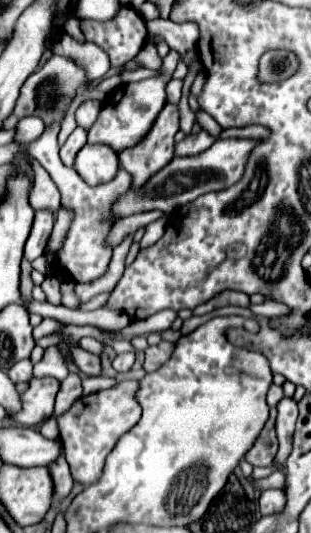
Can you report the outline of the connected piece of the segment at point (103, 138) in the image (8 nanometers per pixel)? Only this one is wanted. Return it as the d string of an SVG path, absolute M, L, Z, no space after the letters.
M167 56L163 60L159 78L147 78L147 80L123 84L101 108L97 122L89 130L89 144L107 144L113 150L121 152L123 148L139 142L139 138L143 138L143 134L147 134L147 130L151 130L157 114L167 104L165 84L171 80L171 74L173 74L177 62L179 62L179 56Z

